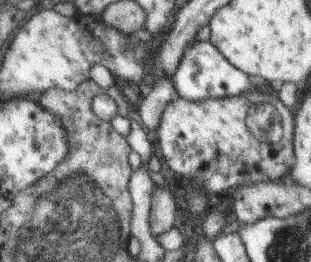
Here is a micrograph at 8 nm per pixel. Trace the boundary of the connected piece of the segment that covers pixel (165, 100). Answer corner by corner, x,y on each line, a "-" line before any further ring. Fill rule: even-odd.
174,76
172,78
157,78
155,84
147,90
144,100
140,103
140,115
143,124
154,137
160,128
164,111
170,102
178,96

